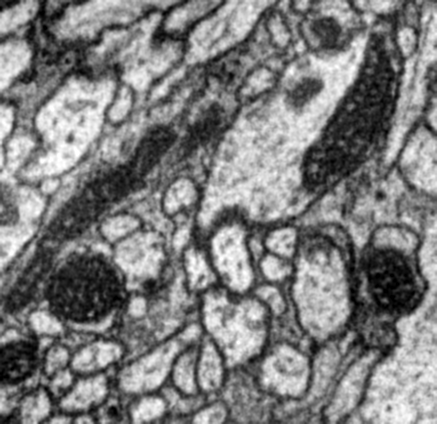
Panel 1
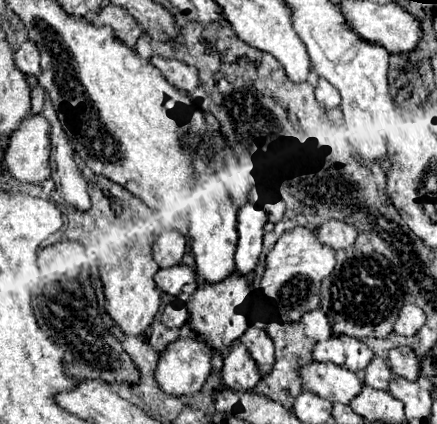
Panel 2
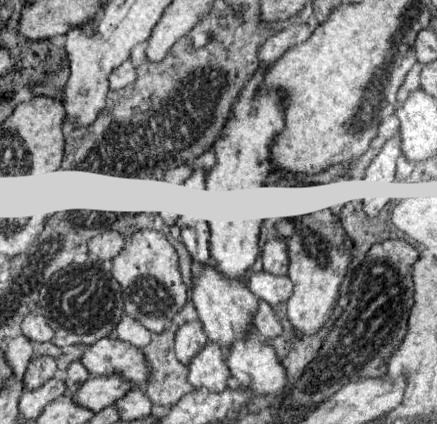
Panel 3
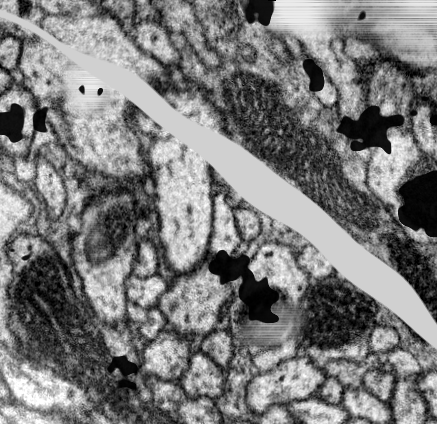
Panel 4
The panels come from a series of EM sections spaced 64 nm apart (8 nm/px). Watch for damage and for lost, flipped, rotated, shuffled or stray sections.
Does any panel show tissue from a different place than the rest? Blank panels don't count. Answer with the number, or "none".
none

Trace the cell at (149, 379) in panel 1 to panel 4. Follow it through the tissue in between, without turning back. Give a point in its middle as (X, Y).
(320, 419)

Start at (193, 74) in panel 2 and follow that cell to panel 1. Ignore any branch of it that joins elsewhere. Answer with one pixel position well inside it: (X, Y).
(262, 80)

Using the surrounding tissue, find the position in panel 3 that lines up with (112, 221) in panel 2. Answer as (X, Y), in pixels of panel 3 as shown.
(345, 221)

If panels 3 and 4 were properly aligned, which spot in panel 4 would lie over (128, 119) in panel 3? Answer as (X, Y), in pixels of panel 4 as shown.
(312, 136)

